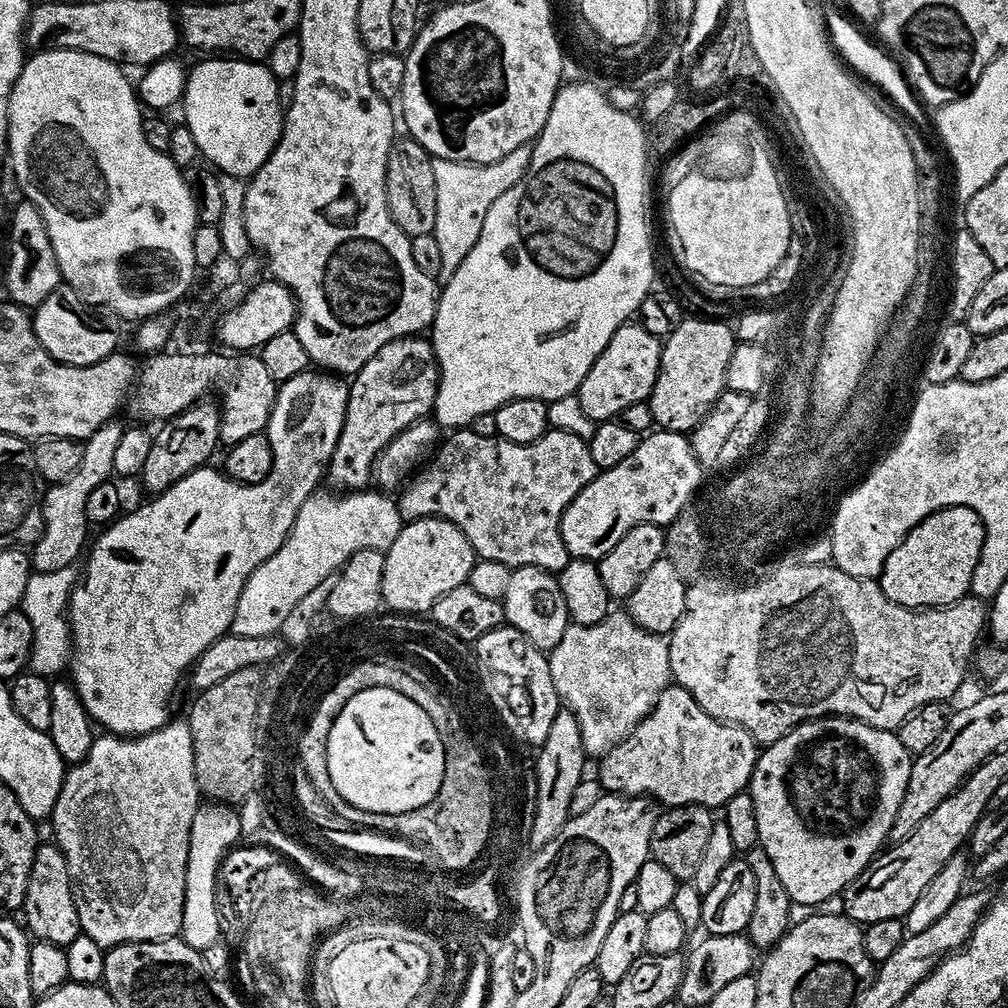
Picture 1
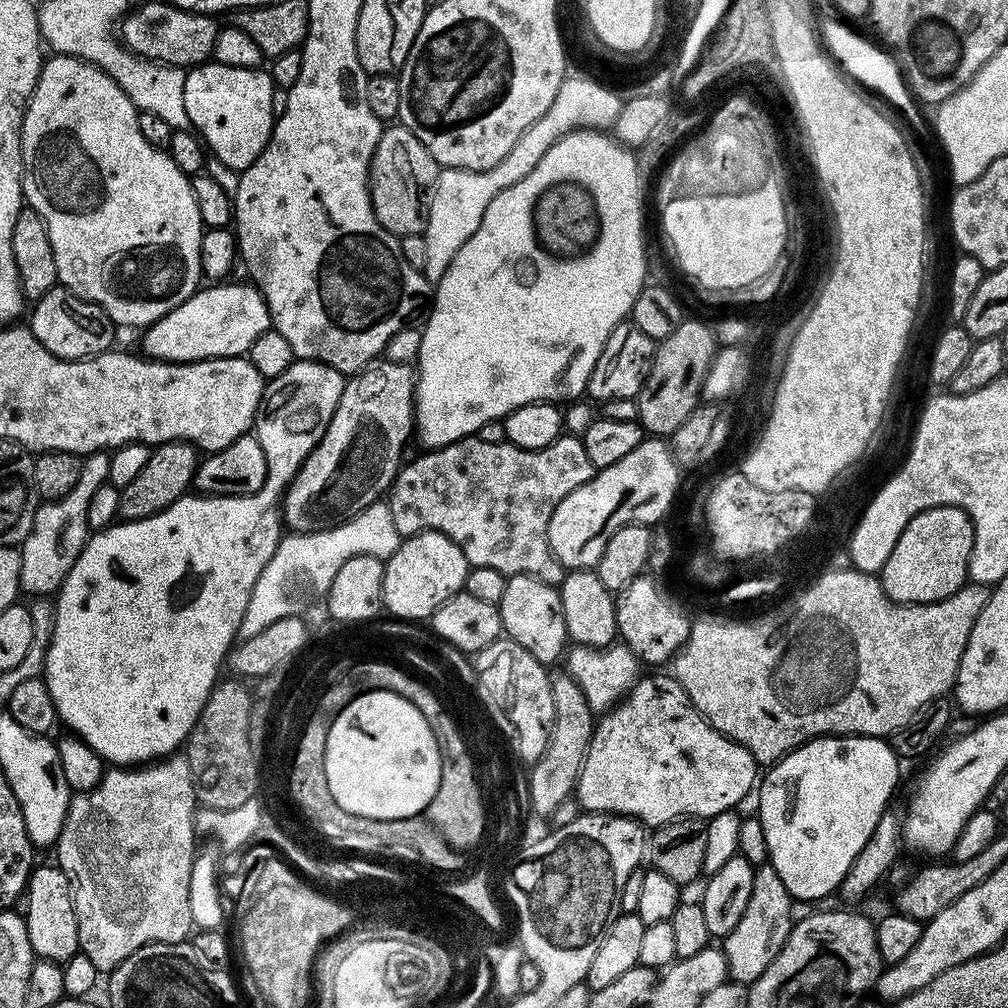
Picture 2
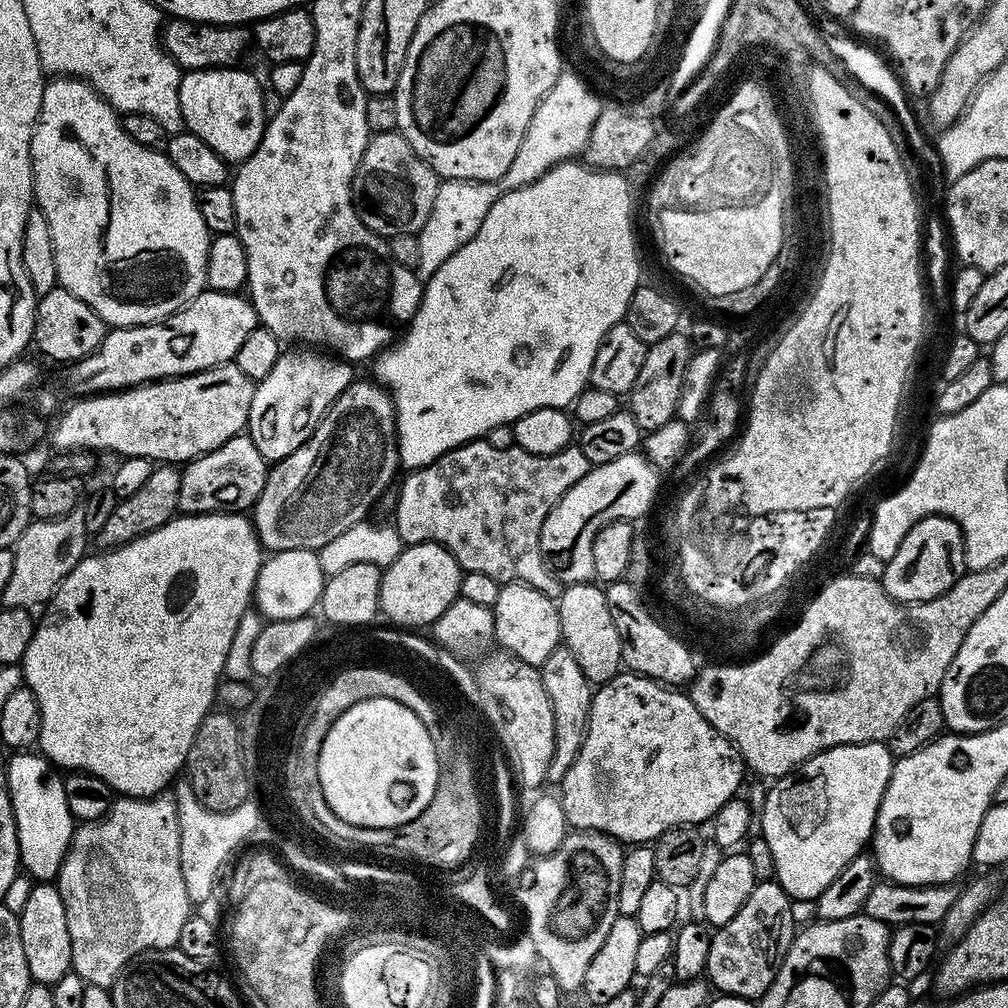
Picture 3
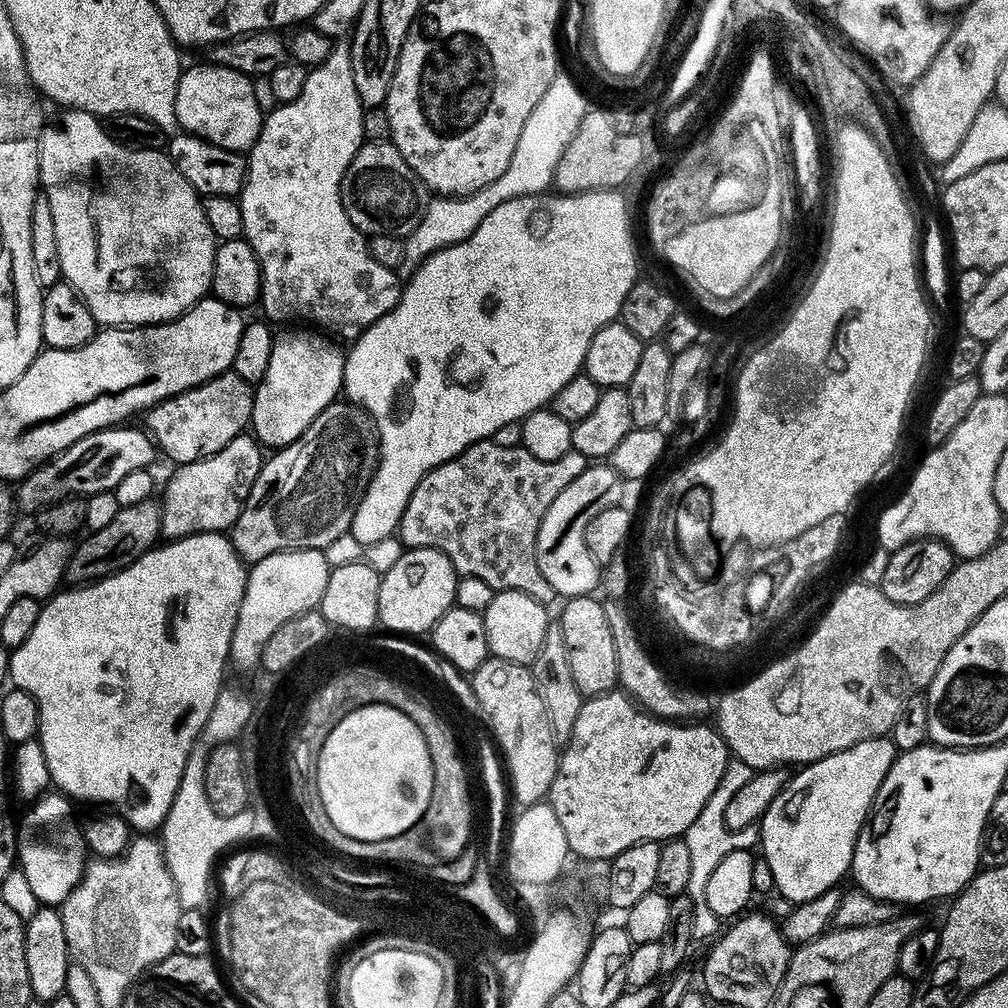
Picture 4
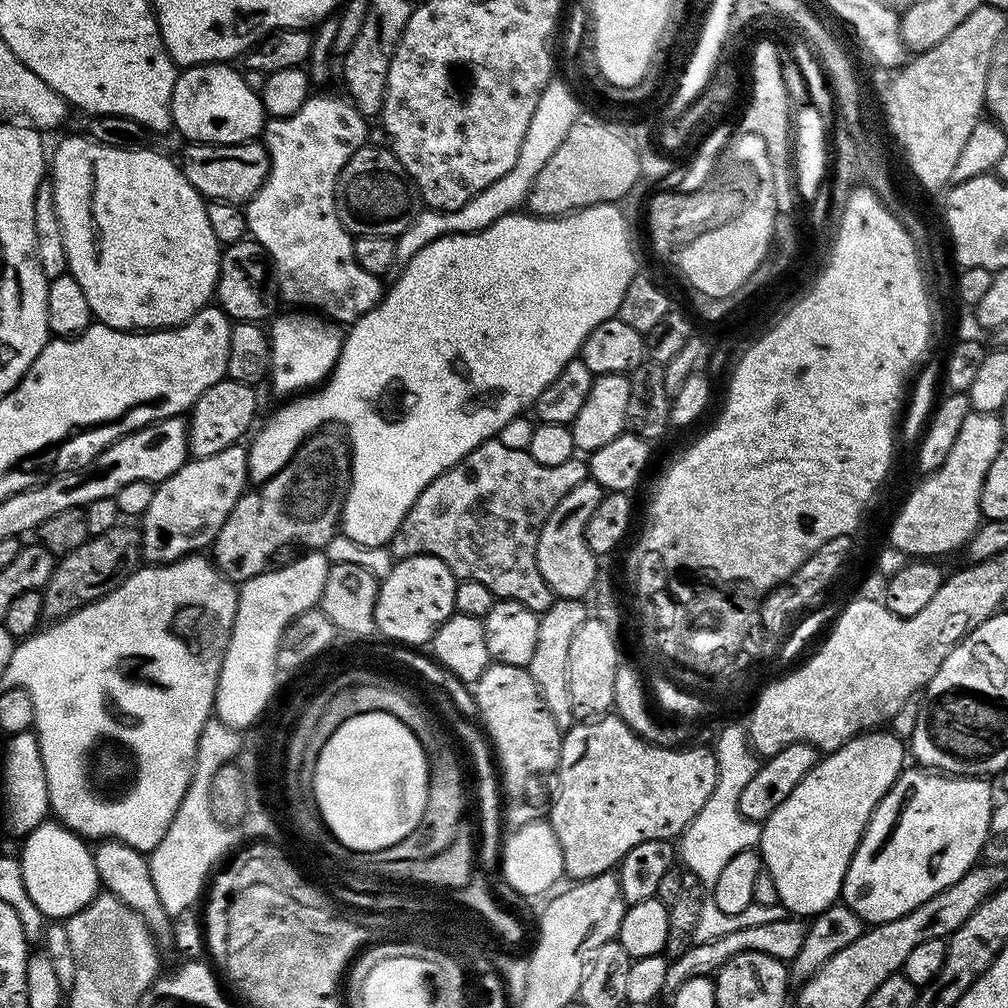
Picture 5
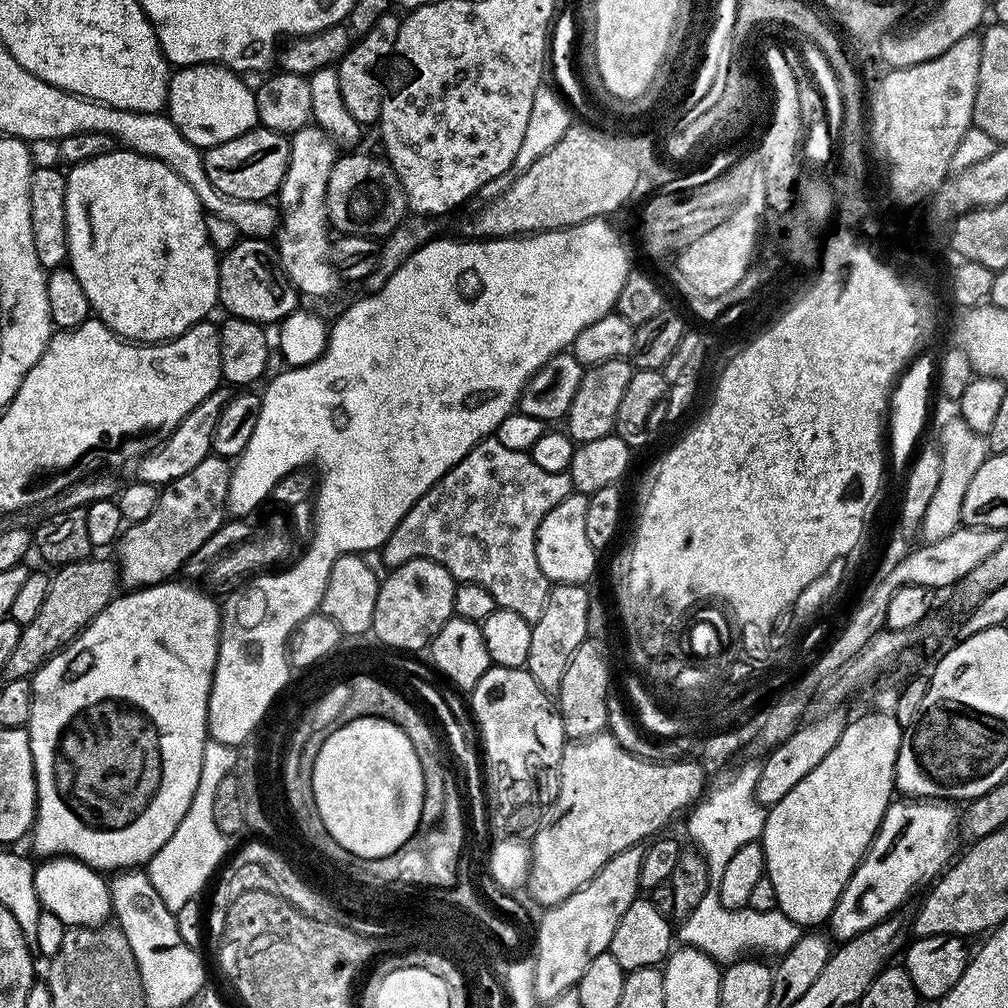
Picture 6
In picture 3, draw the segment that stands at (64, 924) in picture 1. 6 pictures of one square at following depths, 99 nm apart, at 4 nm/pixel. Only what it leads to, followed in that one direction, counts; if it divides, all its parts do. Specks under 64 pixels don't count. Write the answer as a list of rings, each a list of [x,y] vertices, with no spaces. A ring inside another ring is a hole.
[[[52,882],[35,885],[26,906],[18,913],[22,934],[22,954],[26,954],[29,977],[37,984],[53,985],[73,971],[70,930],[66,926],[66,906],[59,887]]]

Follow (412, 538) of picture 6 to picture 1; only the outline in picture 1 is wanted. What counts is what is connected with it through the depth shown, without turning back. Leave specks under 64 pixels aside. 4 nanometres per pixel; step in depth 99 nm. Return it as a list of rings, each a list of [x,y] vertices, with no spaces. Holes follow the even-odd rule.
[[[468,426],[449,436],[452,437],[448,441],[445,439],[427,463],[403,485],[398,496],[401,521],[437,516],[458,526],[481,560],[502,562],[511,569],[534,566],[553,574],[560,573],[570,559],[566,542],[562,542],[562,514],[598,471],[594,458],[590,458],[588,441],[557,428],[547,430],[529,444],[508,441],[499,435],[482,438],[482,434],[474,434]]]

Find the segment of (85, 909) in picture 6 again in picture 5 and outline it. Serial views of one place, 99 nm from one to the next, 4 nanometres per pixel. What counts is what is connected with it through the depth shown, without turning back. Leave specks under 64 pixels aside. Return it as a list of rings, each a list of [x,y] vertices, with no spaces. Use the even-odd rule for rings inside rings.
[[[59,822],[40,824],[33,832],[23,837],[22,844],[24,844],[24,849],[18,852],[18,859],[22,866],[22,882],[26,882],[26,894],[30,894],[34,906],[38,906],[38,910],[44,917],[56,922],[63,921],[85,908],[101,891],[100,876],[96,872],[92,857],[93,849],[63,824]]]

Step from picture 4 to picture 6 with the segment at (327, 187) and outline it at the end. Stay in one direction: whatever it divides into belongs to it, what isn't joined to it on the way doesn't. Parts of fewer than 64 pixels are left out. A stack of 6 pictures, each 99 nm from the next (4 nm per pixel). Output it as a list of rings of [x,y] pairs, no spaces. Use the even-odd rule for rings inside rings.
[[[309,126],[290,137],[290,162],[278,193],[278,211],[282,217],[278,247],[292,284],[303,295],[305,292],[308,296],[332,296],[342,285],[342,277],[332,261],[333,241],[330,236],[328,240],[330,225],[324,205],[326,184],[337,157],[336,145],[320,127]]]

